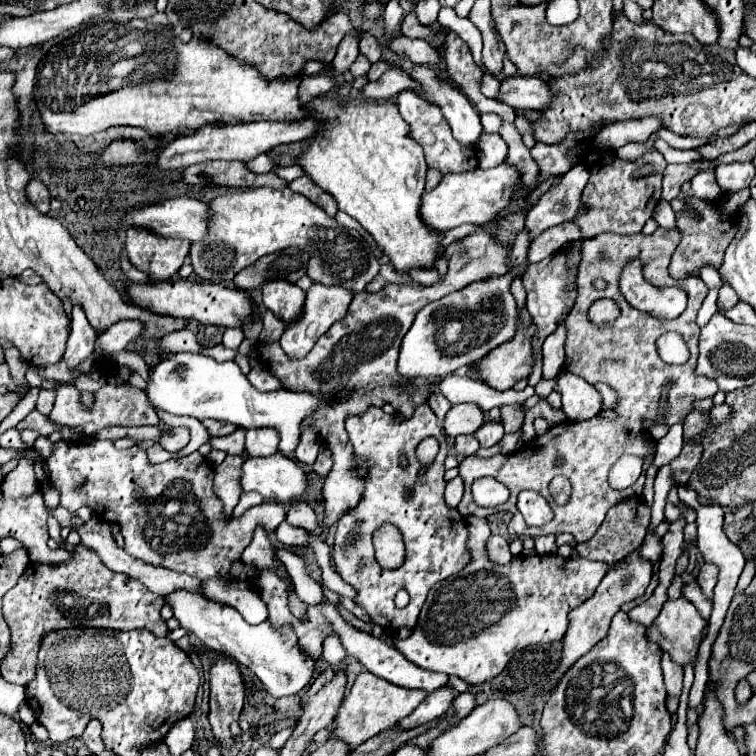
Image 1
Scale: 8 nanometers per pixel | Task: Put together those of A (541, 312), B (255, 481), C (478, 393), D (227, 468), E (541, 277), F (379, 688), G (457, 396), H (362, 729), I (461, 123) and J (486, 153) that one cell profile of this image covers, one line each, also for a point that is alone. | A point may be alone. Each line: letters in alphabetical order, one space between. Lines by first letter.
A E
B
C G
D
F H
I
J

